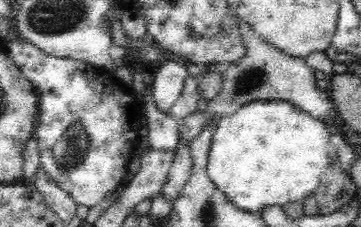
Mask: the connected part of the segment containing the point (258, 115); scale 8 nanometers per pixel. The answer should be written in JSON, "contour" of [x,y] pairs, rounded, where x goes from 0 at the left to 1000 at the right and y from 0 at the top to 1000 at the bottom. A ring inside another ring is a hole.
{"contour":[[[698,445],[615,524],[576,718],[576,780],[643,885],[681,930],[726,930],[737,903],[798,903],[864,859],[914,727],[914,568],[798,445]]]}

